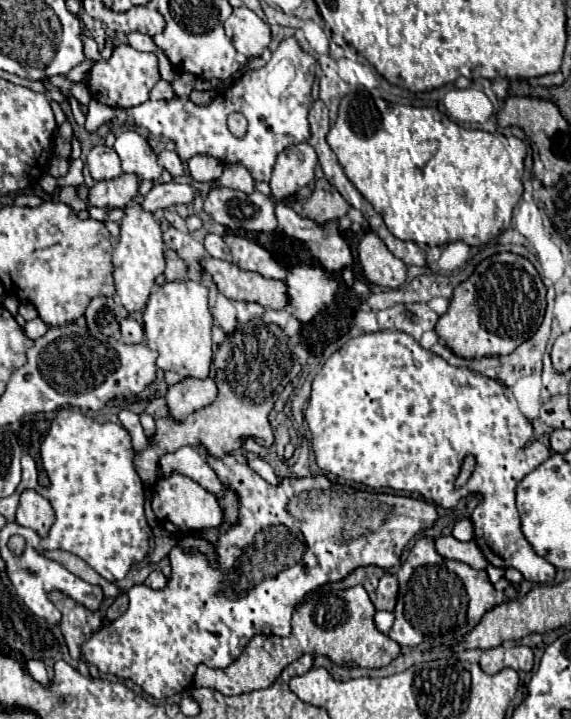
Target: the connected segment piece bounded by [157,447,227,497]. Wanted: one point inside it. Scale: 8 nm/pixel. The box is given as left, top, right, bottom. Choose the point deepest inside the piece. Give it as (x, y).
(188, 461)

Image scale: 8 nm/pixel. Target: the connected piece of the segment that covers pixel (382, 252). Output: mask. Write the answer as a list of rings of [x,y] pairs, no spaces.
[[[367,233],[359,241],[357,253],[363,275],[371,283],[391,289],[397,289],[399,285],[405,283],[407,265],[401,259],[397,259],[375,233]]]

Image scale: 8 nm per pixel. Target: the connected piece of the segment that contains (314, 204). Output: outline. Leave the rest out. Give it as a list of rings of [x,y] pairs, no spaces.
[[[317,179],[315,191],[309,197],[309,201],[303,205],[301,215],[317,223],[327,223],[327,221],[335,221],[347,215],[349,207],[351,205],[341,197],[341,193],[335,187],[331,187],[327,179]]]

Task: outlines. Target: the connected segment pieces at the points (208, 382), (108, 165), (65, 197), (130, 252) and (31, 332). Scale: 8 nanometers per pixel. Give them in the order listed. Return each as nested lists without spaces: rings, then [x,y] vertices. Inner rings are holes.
[[[185,377],[181,383],[169,387],[169,393],[167,393],[169,415],[175,417],[177,421],[183,421],[193,411],[213,403],[215,395],[217,395],[217,387],[211,377],[207,379]]]
[[[105,145],[101,147],[93,147],[87,155],[87,167],[89,173],[95,181],[103,181],[103,179],[115,179],[119,177],[121,171],[121,163],[119,163],[119,155],[115,155],[115,149],[109,149]]]
[[[61,187],[61,191],[59,191],[59,201],[61,201],[61,203],[65,203],[67,207],[71,207],[75,213],[79,213],[79,211],[87,209],[87,203],[85,203],[85,201],[81,201],[81,199],[77,197],[75,187]]]
[[[131,205],[125,211],[121,221],[121,237],[113,251],[113,279],[115,279],[115,297],[127,311],[143,311],[147,305],[155,277],[165,271],[163,259],[163,239],[161,227],[155,217],[143,211],[139,205]]]
[[[35,317],[33,321],[27,321],[27,325],[25,325],[25,333],[27,333],[31,339],[41,337],[47,329],[49,329],[49,327],[47,327],[39,317]]]

